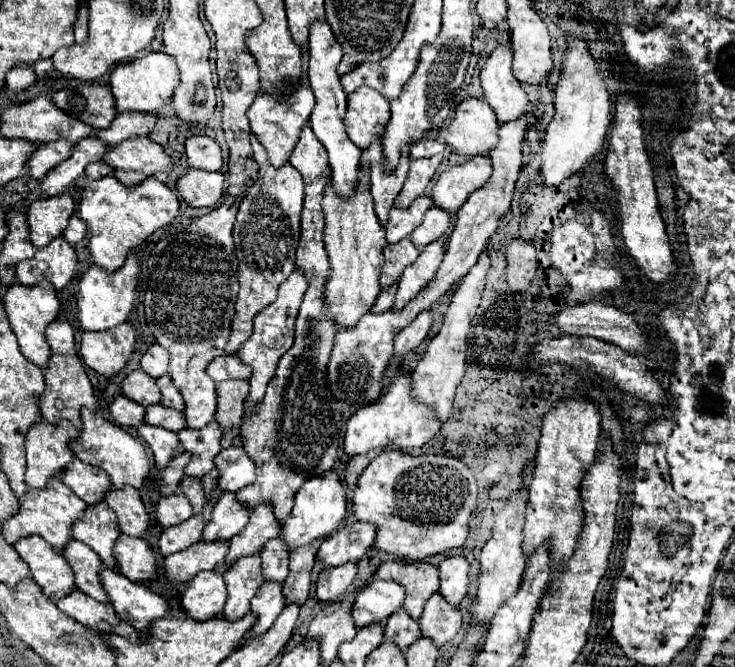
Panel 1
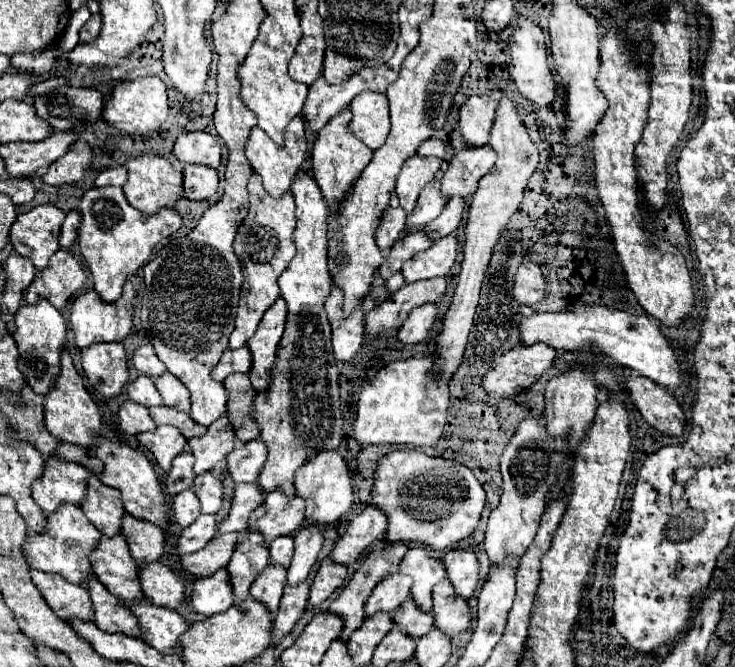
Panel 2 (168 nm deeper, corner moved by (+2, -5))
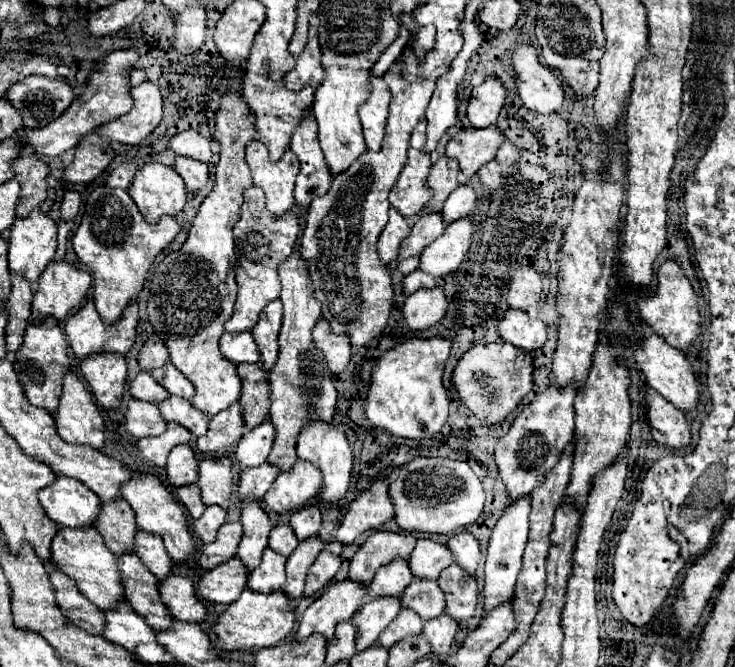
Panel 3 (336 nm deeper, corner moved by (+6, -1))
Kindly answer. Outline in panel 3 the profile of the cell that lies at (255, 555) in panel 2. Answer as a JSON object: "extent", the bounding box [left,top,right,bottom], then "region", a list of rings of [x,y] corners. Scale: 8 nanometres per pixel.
{"extent":[237,502,273,570],"region":[[[257,502],[243,506],[241,522],[243,522],[243,538],[237,556],[241,556],[247,568],[253,570],[261,562],[261,554],[267,548],[267,538],[273,528],[273,522]]]}

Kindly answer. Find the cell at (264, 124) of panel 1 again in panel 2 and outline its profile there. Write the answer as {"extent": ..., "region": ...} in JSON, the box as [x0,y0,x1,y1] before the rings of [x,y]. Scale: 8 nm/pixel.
{"extent":[245,116,307,198],"region":[[[295,116],[285,128],[285,144],[273,144],[273,140],[269,140],[269,136],[265,136],[265,132],[261,132],[259,126],[253,128],[245,144],[245,156],[249,158],[249,164],[253,166],[253,170],[263,176],[263,188],[273,198],[279,198],[283,192],[289,190],[291,178],[301,170],[303,160],[307,156],[307,134],[305,134],[303,116]]]}

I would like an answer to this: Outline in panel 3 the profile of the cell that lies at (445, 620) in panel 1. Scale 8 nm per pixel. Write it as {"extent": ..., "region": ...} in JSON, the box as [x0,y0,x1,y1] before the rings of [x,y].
{"extent":[439,562,477,620],"region":[[[453,562],[447,570],[439,576],[439,586],[447,598],[447,614],[455,620],[467,620],[475,614],[477,606],[477,580],[469,572]]]}

